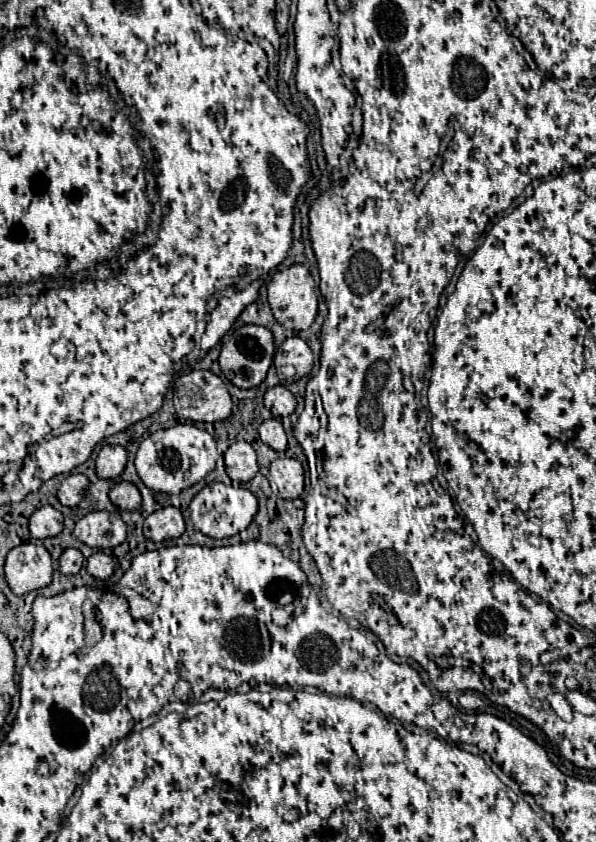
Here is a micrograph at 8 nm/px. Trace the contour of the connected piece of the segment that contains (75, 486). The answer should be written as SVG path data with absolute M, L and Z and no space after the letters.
M71 473L69 477L65 477L61 481L61 487L57 491L57 499L65 507L75 507L83 499L83 495L87 491L87 485L89 485L89 479L85 475Z

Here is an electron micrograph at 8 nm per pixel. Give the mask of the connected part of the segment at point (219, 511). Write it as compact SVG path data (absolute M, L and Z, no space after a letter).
M219 481L207 483L191 501L189 505L189 515L193 525L203 533L209 535L213 539L223 539L223 537L231 537L239 531L243 531L251 519L257 513L257 499L255 495L245 489L245 487L233 487L233 485L223 485Z

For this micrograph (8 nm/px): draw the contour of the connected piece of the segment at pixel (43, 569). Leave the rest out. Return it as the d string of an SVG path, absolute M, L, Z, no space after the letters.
M21 543L7 553L5 579L13 593L25 595L51 583L53 559L41 543Z

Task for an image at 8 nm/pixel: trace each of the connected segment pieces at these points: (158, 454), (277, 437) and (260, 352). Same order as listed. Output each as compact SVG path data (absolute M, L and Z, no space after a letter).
M179 423L169 429L159 429L151 433L137 449L135 467L139 479L153 491L163 493L179 493L195 483L199 483L209 471L215 469L215 461L219 451L215 447L215 439L193 423Z
M267 419L259 425L259 437L265 445L269 445L271 449L275 451L285 451L287 447L287 437L285 437L285 431L283 431L283 425L279 419Z
M243 325L237 331L233 331L233 335L223 343L221 347L221 355L219 355L219 365L223 375L237 387L241 389L249 389L249 387L257 387L273 361L273 335L269 329L261 327L261 325Z

